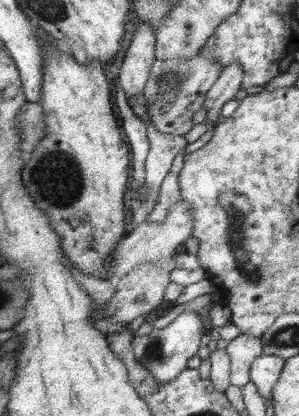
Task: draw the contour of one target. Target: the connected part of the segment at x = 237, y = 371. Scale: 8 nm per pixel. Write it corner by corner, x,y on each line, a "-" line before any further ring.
242,334
235,337
224,350
230,358
230,383
243,387
251,379
251,365
263,354
263,343
260,338

